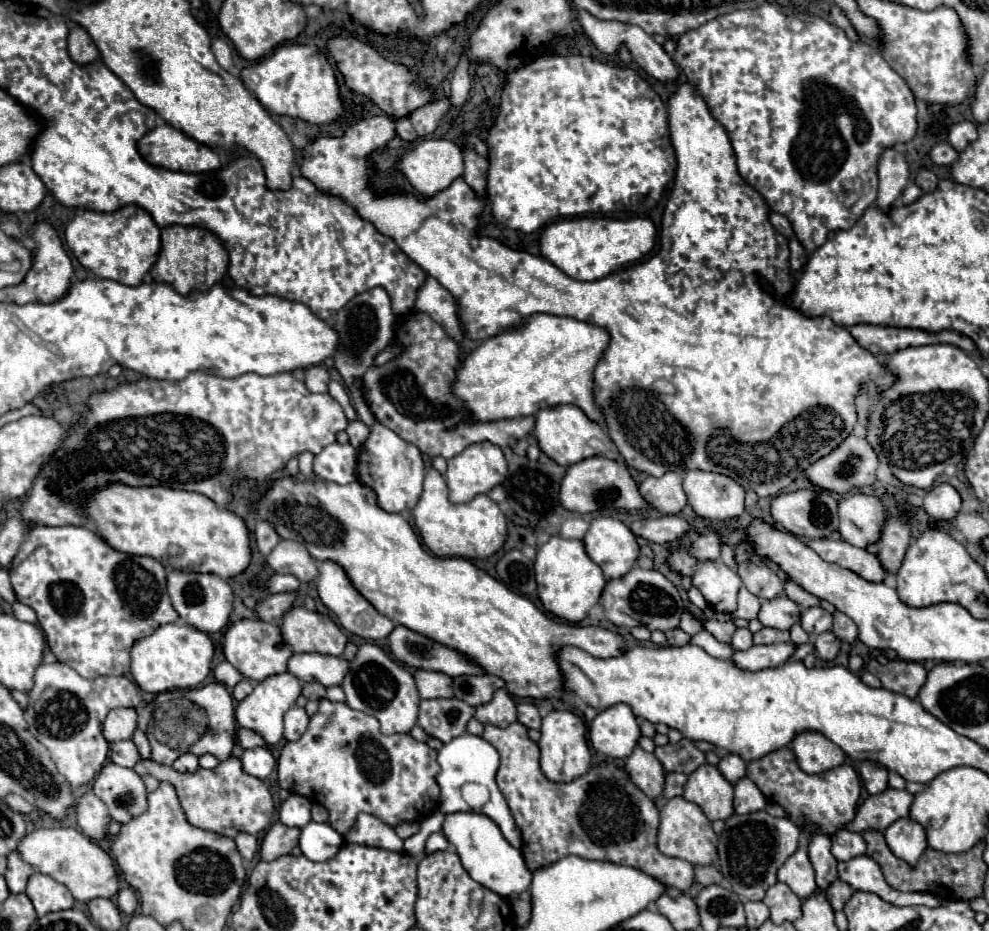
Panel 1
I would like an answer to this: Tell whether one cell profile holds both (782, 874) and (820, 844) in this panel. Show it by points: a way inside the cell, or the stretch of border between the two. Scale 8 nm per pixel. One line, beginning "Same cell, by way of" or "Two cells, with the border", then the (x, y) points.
Two cells, with the border (806, 843), (808, 848), (808, 856), (811, 860), (815, 872), (815, 881), (818, 890)

